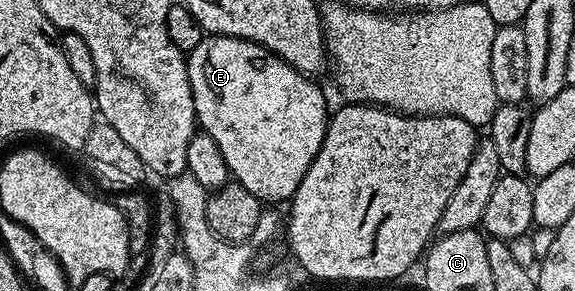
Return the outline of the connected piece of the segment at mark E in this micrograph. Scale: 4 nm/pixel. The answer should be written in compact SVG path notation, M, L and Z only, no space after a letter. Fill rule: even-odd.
M210 36L200 44L196 44L196 48L189 51L186 71L190 77L197 125L208 136L212 136L212 140L216 140L216 145L220 147L220 156L224 156L233 181L240 183L245 190L252 192L252 196L256 196L264 204L278 204L274 202L282 201L285 203L293 198L296 188L300 188L300 180L304 180L304 172L308 172L308 168L312 168L312 160L316 160L316 152L320 152L320 144L324 144L324 136L326 135L328 109L326 110L326 98L322 95L321 88L314 83L317 81L313 77L301 74L296 68L292 68L283 58L276 56L268 48L232 36L224 36L223 38Z

